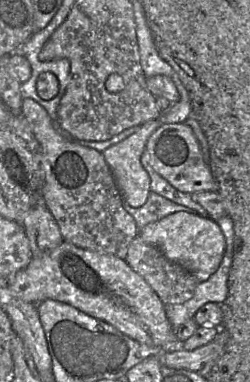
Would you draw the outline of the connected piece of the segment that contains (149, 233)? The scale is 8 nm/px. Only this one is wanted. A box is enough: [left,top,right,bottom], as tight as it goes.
[138,211,226,282]

